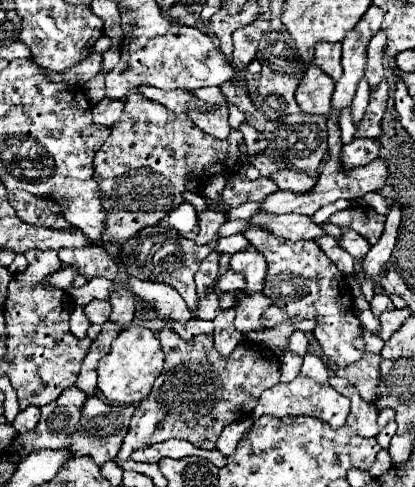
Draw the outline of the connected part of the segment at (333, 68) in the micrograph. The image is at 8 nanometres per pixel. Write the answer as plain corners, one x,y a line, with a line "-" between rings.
319,42
315,46
313,64
319,66
327,76
331,76
337,82
339,76
343,74
343,68
341,68
341,44

